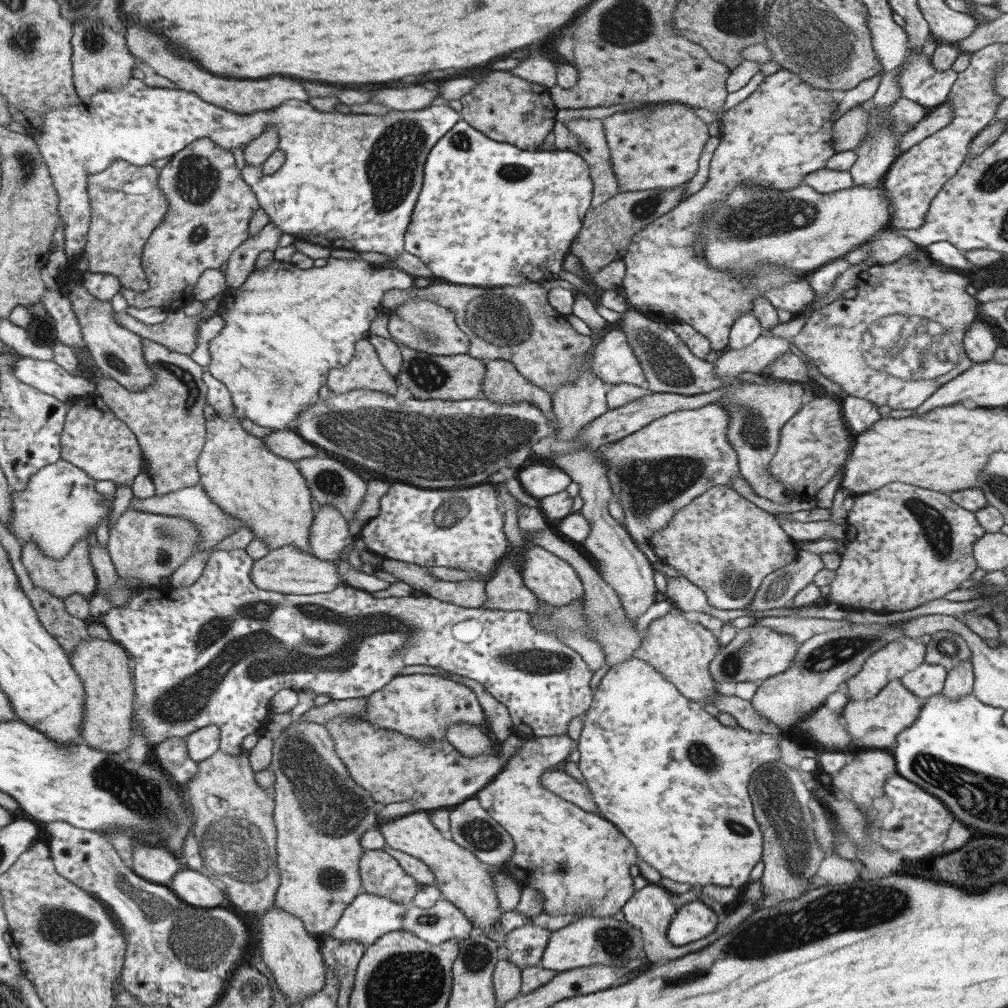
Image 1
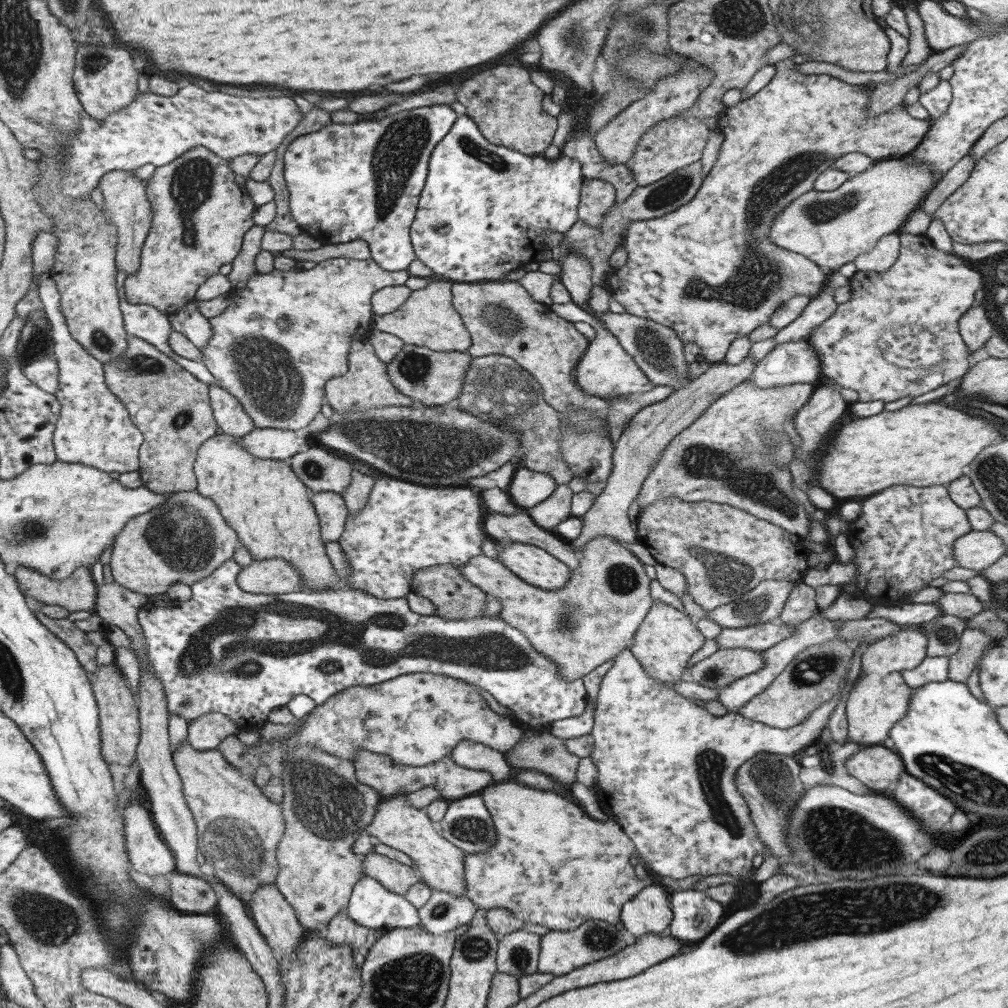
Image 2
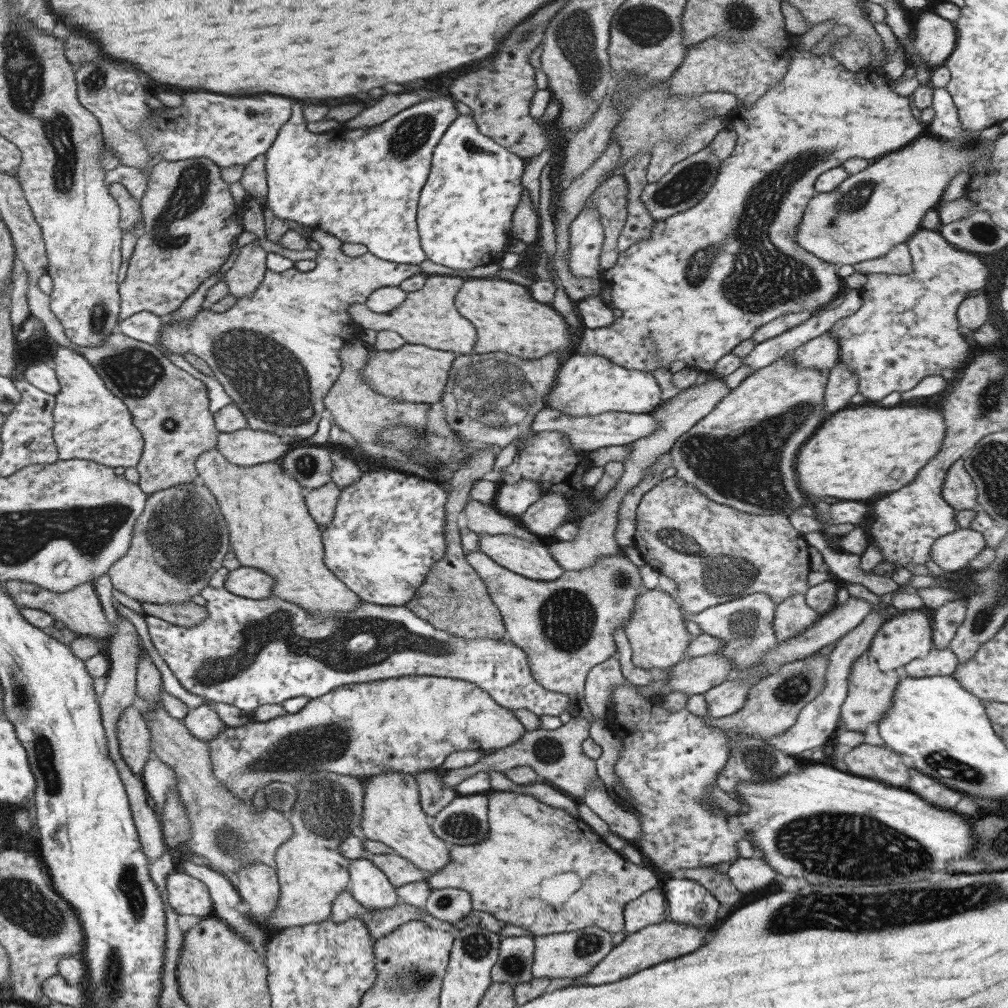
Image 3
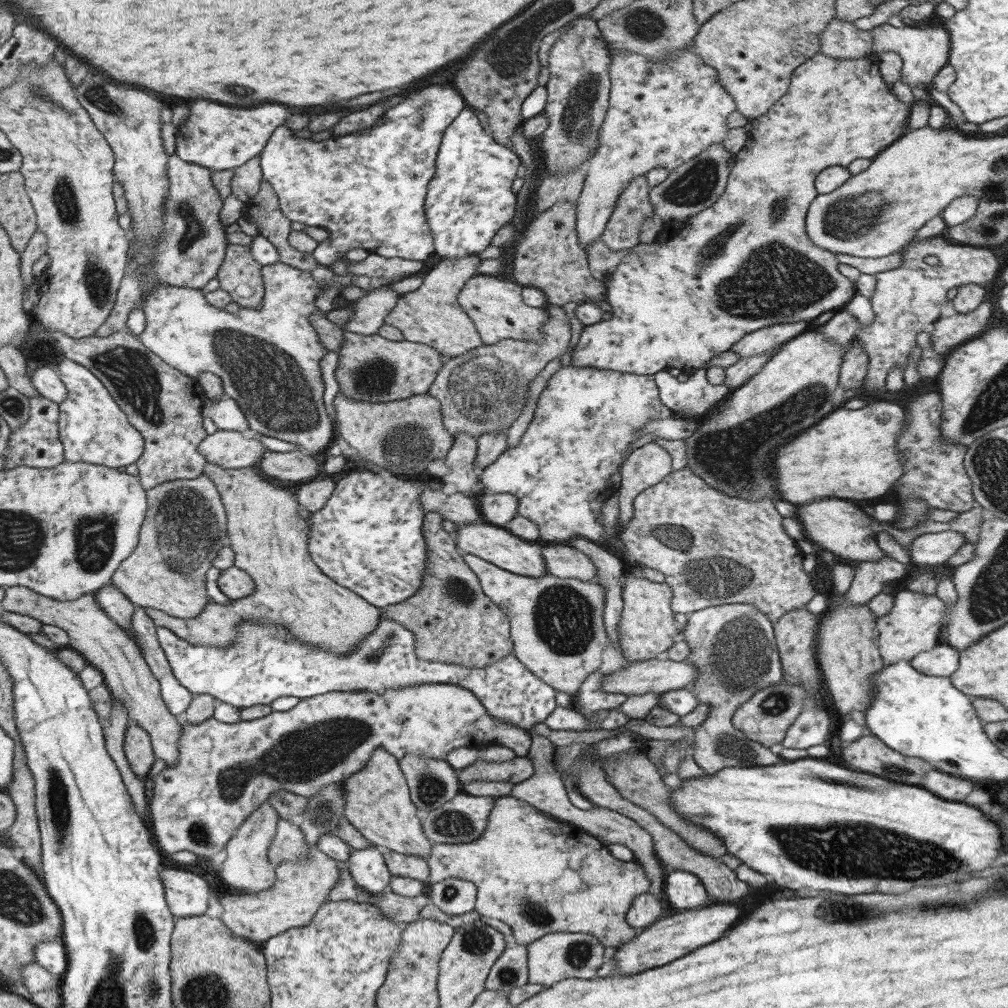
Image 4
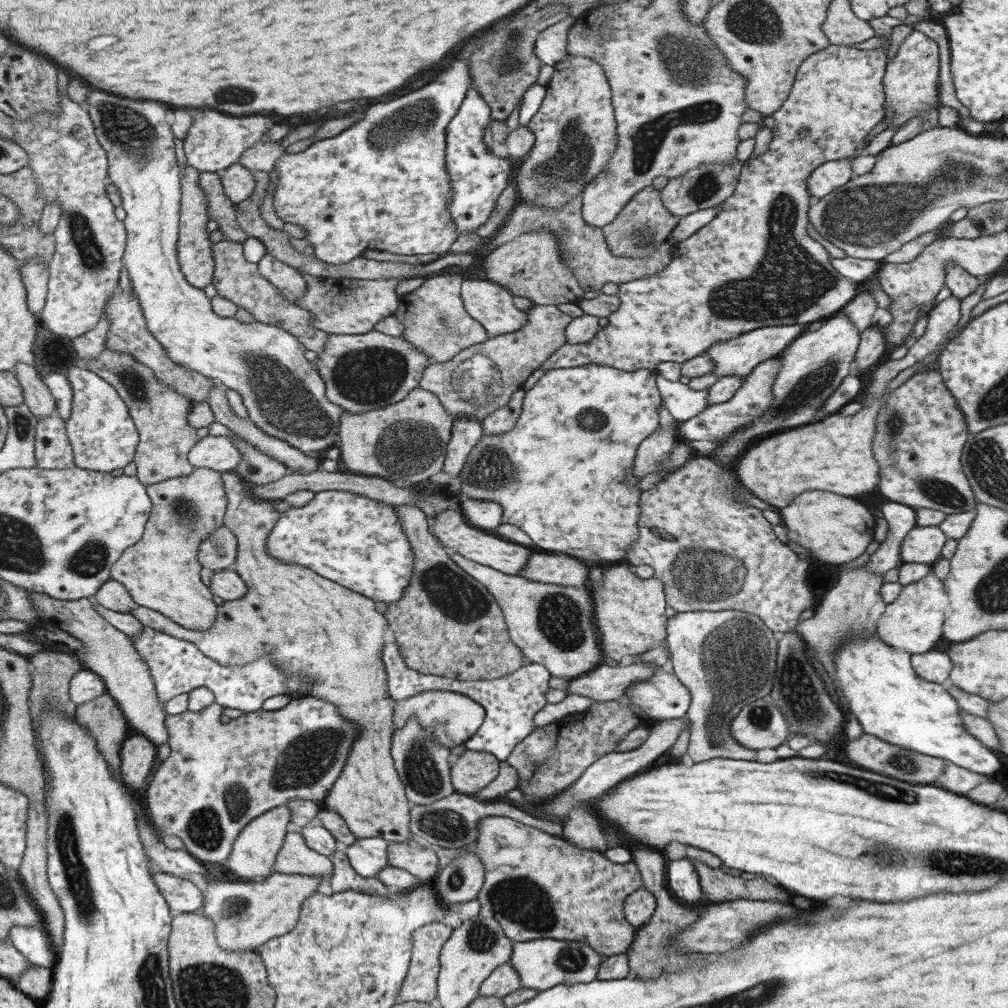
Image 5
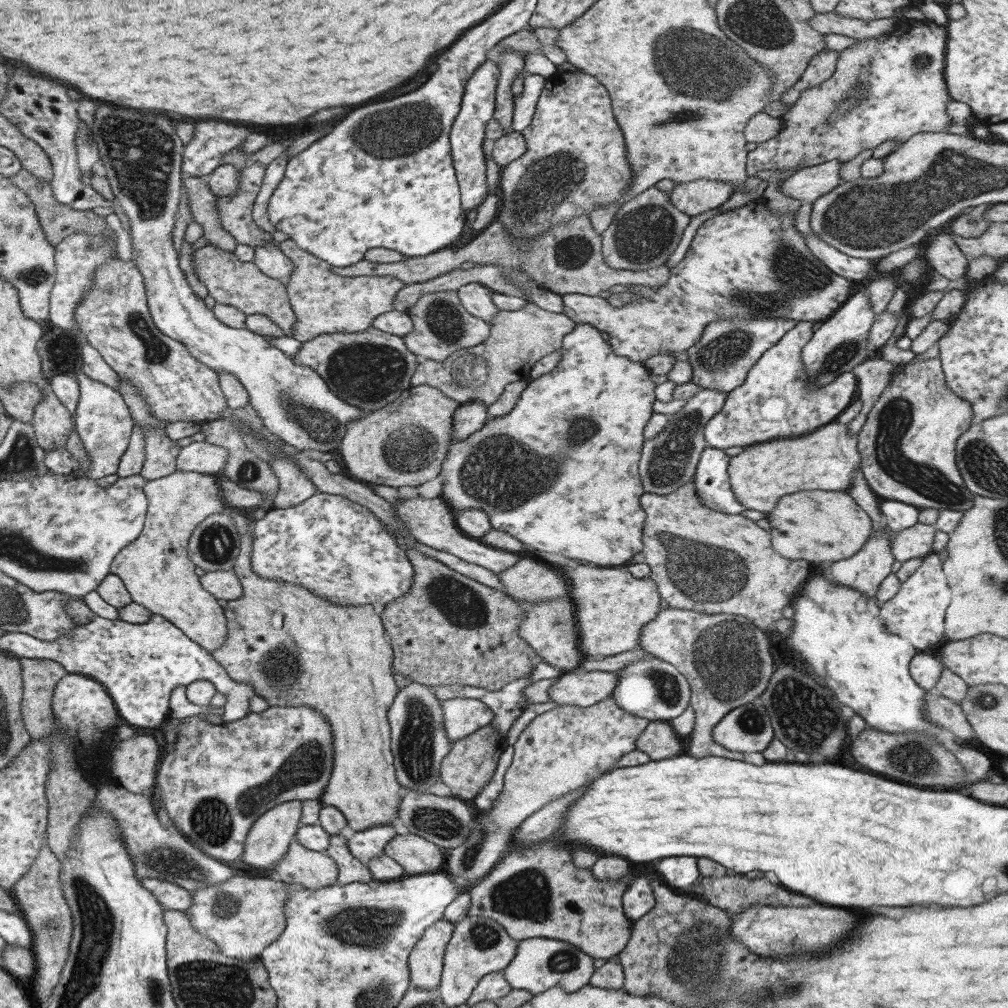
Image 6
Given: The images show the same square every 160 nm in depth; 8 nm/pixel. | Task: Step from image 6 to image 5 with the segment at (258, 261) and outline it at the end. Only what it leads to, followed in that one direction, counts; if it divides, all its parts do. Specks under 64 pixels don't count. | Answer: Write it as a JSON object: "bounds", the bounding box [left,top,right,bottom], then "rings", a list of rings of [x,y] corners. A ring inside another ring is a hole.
{"bounds":[256,253,305,306],"rings":[[[265,253],[256,264],[259,275],[265,278],[273,288],[277,288],[279,296],[288,302],[289,306],[295,305],[297,300],[305,294],[304,276],[283,262],[275,260]]]}

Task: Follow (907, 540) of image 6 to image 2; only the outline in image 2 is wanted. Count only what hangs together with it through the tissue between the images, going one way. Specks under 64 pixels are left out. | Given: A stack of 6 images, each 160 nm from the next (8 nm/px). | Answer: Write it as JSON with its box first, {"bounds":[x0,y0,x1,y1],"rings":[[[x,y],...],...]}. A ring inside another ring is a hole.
{"bounds":[953,530,1006,573],"rings":[[[989,530],[969,531],[953,541],[954,564],[978,573],[1006,553],[1001,539]]]}

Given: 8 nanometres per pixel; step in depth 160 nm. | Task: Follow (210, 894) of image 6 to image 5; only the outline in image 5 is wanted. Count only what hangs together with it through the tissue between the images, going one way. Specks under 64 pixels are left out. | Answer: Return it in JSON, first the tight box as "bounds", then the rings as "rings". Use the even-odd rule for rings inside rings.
{"bounds":[200,872,323,952],"rings":[[[272,872],[260,881],[223,882],[211,880],[203,890],[200,913],[213,922],[216,943],[229,952],[257,952],[271,938],[289,932],[297,922],[301,903],[317,893],[323,877]]]}

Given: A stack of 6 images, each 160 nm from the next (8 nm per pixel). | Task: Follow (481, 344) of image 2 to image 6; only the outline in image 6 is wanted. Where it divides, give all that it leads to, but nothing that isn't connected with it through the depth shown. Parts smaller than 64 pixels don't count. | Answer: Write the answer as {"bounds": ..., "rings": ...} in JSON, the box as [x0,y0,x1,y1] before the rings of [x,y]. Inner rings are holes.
{"bounds":[457,283,499,324],"rings":[[[477,283],[463,284],[457,291],[461,306],[470,315],[480,318],[485,324],[491,324],[494,314],[499,311],[493,305],[494,292]]]}

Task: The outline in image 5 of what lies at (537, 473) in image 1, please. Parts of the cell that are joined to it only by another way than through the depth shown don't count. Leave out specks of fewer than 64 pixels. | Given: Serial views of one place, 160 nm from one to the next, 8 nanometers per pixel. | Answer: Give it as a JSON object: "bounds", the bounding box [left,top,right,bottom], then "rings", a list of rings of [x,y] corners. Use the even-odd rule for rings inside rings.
{"bounds":[459,499,501,531],"rings":[[[461,499],[459,511],[469,525],[487,531],[499,526],[501,522],[501,507],[490,500]]]}

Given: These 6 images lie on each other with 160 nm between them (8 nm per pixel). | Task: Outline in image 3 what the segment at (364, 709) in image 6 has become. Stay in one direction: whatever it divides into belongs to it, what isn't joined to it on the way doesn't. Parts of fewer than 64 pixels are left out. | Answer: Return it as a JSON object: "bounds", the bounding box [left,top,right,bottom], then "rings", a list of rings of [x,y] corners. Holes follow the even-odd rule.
{"bounds":[141,446,449,877],"rings":[[[214,446],[203,451],[195,459],[197,482],[205,485],[214,496],[220,513],[226,522],[230,550],[240,566],[260,569],[272,576],[273,586],[270,596],[286,600],[306,610],[308,614],[329,618],[333,614],[353,612],[362,600],[351,592],[337,577],[325,568],[321,527],[309,516],[304,497],[299,493],[301,485],[293,480],[280,465],[279,461],[237,466],[225,460]],[[141,602],[141,608],[146,616],[155,616],[169,624],[191,628],[194,624],[199,624],[208,612],[204,606],[199,606],[191,602],[180,602],[179,604],[151,604]],[[381,772],[377,776],[362,778],[364,782],[363,810],[361,810],[361,836],[381,841],[396,855],[420,868],[426,877],[449,862],[448,845],[433,834],[427,825],[426,815],[421,811],[418,789],[414,776],[399,772]]]}

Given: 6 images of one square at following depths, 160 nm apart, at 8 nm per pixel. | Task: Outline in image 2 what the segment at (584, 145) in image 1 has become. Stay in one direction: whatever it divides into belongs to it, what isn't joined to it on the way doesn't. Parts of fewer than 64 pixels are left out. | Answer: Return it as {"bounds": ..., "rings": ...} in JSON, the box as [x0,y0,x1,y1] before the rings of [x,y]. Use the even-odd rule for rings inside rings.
{"bounds":[576,178,614,226],"rings":[[[583,178],[576,208],[577,220],[589,226],[600,226],[614,203],[614,186],[609,181]]]}

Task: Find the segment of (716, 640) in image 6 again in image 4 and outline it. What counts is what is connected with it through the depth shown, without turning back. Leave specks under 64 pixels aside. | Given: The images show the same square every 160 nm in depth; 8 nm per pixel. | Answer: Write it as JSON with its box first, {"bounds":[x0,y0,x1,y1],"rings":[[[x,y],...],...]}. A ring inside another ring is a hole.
{"bounds":[680,602,783,774],"rings":[[[742,602],[695,610],[687,615],[687,623],[680,630],[689,647],[685,659],[696,670],[696,679],[687,689],[695,695],[698,704],[710,706],[705,720],[695,727],[691,738],[692,760],[706,774],[715,774],[725,768],[783,764],[783,758],[777,758],[765,746],[752,744],[731,724],[732,714],[742,702],[782,678],[772,623],[752,604]]]}

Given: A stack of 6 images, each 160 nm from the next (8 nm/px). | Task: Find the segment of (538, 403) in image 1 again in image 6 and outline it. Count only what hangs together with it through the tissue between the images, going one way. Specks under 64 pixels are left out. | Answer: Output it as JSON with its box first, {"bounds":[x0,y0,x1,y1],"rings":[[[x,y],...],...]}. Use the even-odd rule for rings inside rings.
{"bounds":[410,303,575,407],"rings":[[[532,303],[514,311],[497,311],[491,320],[488,338],[474,347],[453,351],[446,359],[417,363],[410,386],[429,385],[458,405],[477,400],[488,407],[495,403],[507,383],[528,379],[529,369],[544,356],[558,351],[563,336],[575,327],[567,315],[547,312]]]}

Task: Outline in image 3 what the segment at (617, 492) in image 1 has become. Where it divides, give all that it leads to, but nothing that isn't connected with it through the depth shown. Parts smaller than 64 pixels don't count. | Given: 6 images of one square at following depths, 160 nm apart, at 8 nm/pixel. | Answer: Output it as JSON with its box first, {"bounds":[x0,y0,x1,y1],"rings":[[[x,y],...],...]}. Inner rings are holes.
{"bounds":[670,355,827,517],"rings":[[[783,355],[772,363],[769,363],[763,368],[754,370],[750,375],[747,375],[735,388],[730,389],[728,394],[709,411],[701,420],[698,420],[687,432],[679,435],[679,438],[671,445],[670,448],[670,466],[675,468],[675,476],[683,479],[690,486],[697,488],[702,495],[705,495],[709,500],[722,504],[741,512],[749,513],[750,515],[772,515],[781,513],[786,517],[795,512],[798,506],[803,504],[801,492],[795,488],[795,472],[793,472],[793,460],[795,460],[795,452],[799,450],[797,444],[801,444],[801,440],[805,442],[809,438],[809,434],[817,428],[817,424],[823,420],[823,393],[827,377],[817,369],[798,367],[794,360],[789,355]]]}

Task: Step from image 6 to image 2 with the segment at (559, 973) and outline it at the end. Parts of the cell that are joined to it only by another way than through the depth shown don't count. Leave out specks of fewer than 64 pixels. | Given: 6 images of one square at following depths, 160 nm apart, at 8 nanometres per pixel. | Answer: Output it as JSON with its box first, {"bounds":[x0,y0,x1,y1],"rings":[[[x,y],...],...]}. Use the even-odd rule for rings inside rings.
{"bounds":[536,920,634,976],"rings":[[[586,920],[577,928],[565,932],[561,930],[547,931],[540,936],[536,972],[549,973],[554,976],[567,974],[584,964],[604,959],[619,952],[622,948],[634,943],[634,939],[634,936],[625,929],[616,930],[615,925],[601,920]]]}

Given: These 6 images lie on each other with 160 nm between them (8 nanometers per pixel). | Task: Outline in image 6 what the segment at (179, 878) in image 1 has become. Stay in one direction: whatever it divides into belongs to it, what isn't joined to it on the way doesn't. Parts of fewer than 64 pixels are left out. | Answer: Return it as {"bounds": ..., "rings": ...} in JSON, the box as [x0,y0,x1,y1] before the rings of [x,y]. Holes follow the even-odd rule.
{"bounds":[140,878,191,911],"rings":[[[151,878],[140,879],[141,887],[152,893],[161,908],[170,911],[185,911],[191,906],[191,892],[175,884]]]}

